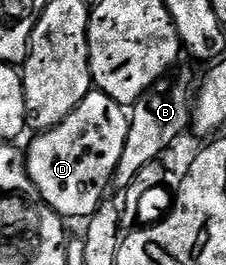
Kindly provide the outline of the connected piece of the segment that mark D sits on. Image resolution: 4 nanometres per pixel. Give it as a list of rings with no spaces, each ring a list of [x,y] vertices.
[[[92,91],[85,95],[83,102],[64,121],[57,123],[57,127],[42,130],[35,135],[31,146],[25,149],[27,174],[29,179],[33,179],[37,191],[45,199],[45,203],[49,203],[49,207],[53,207],[53,211],[57,211],[59,216],[64,219],[70,219],[70,217],[90,219],[94,216],[112,188],[130,127],[131,118],[124,106],[109,99],[109,95]]]

